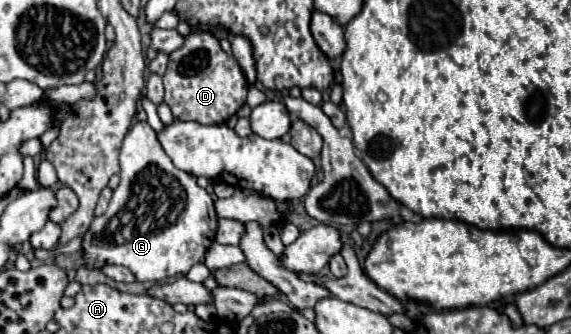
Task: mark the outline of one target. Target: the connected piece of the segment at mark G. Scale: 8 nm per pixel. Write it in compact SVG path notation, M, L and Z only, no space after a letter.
M136 122L120 150L122 178L108 210L96 216L82 238L88 270L106 264L128 268L140 282L160 282L186 274L194 264L204 262L218 216L210 194L196 184L196 176L178 170L162 150L156 132L148 122Z

